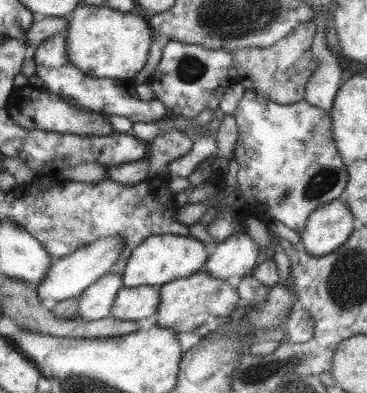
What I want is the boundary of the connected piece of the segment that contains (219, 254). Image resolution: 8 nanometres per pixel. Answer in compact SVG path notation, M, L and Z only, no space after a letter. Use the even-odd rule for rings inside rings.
M237 232L227 241L217 244L203 269L213 278L236 287L244 276L254 270L259 254L258 245L248 235Z

